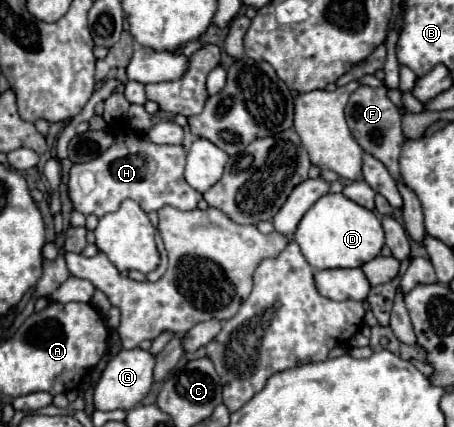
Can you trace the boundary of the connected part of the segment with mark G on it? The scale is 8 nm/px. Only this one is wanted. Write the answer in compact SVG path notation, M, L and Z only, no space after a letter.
M140 347L122 349L116 357L110 359L106 369L102 371L98 385L94 387L94 407L100 411L114 411L114 409L130 411L132 407L136 407L152 389L154 365L156 357L150 351L144 351Z

